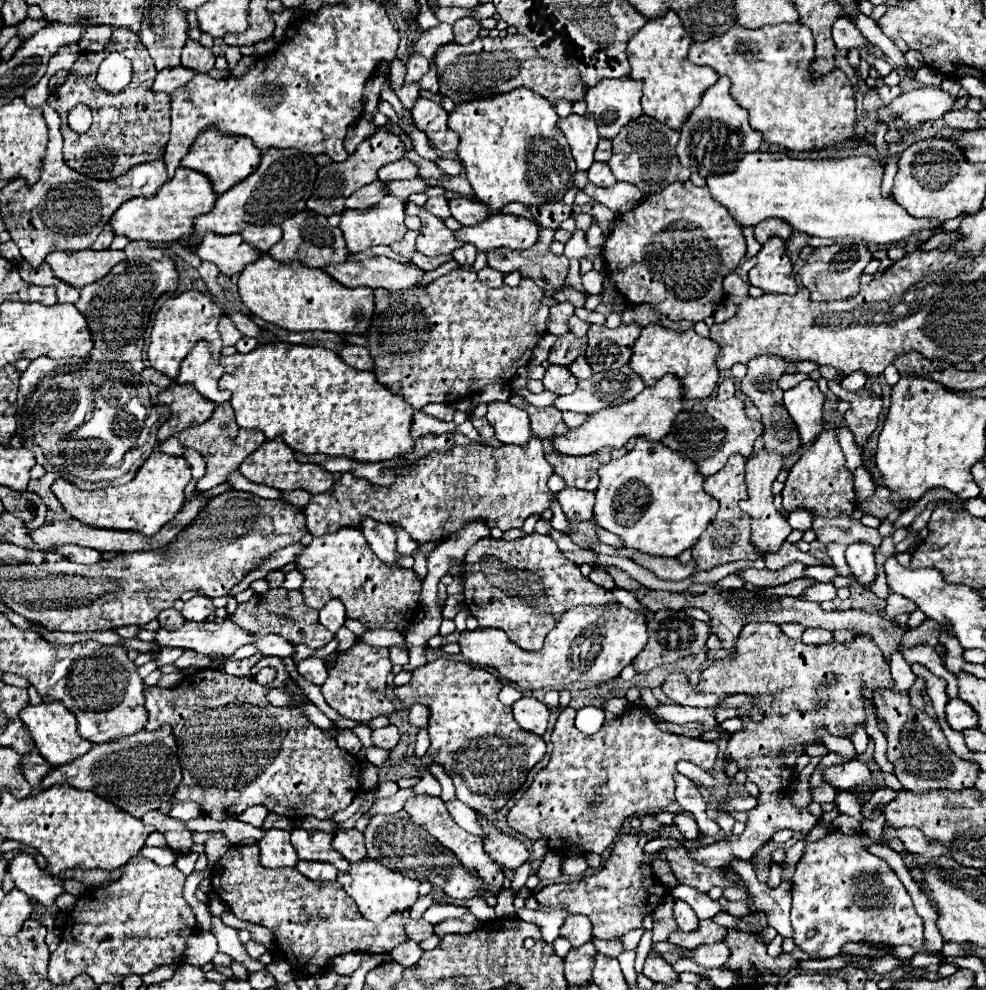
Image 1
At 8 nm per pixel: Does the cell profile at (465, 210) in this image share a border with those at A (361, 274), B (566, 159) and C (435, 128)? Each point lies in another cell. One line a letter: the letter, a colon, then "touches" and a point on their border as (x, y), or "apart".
A: apart
B: touches (484, 205)
C: apart

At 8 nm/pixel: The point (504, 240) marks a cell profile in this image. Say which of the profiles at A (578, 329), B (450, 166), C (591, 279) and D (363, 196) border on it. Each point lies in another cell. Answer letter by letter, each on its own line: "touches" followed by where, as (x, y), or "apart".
A: apart
B: apart
C: apart
D: apart

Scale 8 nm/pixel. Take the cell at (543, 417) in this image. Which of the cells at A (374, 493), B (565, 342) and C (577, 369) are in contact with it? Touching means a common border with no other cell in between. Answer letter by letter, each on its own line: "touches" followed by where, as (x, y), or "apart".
A: touches (539, 436)
B: apart
C: apart

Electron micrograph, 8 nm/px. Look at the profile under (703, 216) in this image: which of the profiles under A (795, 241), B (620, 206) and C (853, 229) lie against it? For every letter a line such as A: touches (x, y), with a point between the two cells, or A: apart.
A: apart
B: touches (631, 208)
C: touches (723, 206)

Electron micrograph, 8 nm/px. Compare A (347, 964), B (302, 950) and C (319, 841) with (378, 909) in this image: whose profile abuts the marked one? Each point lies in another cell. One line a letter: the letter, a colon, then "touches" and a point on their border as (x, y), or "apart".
A: apart
B: touches (358, 908)
C: touches (347, 871)

